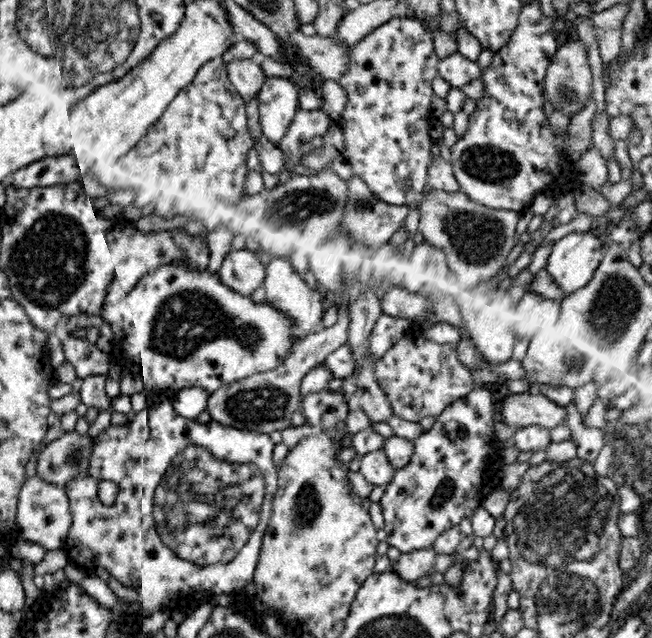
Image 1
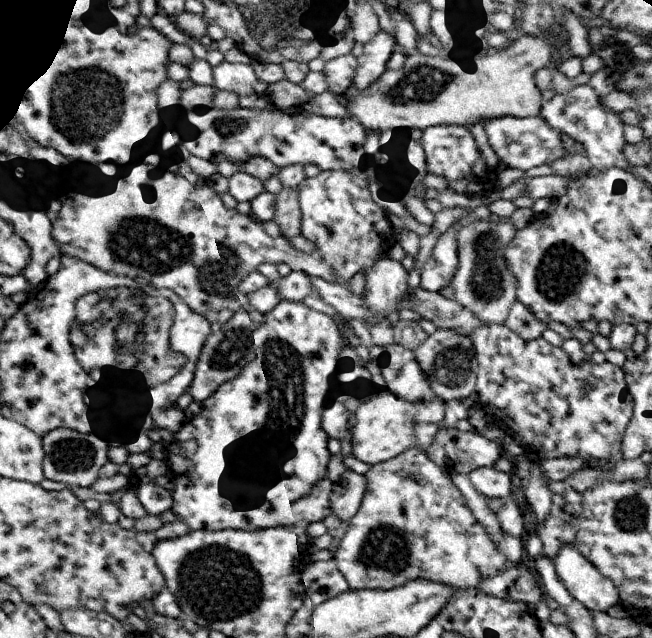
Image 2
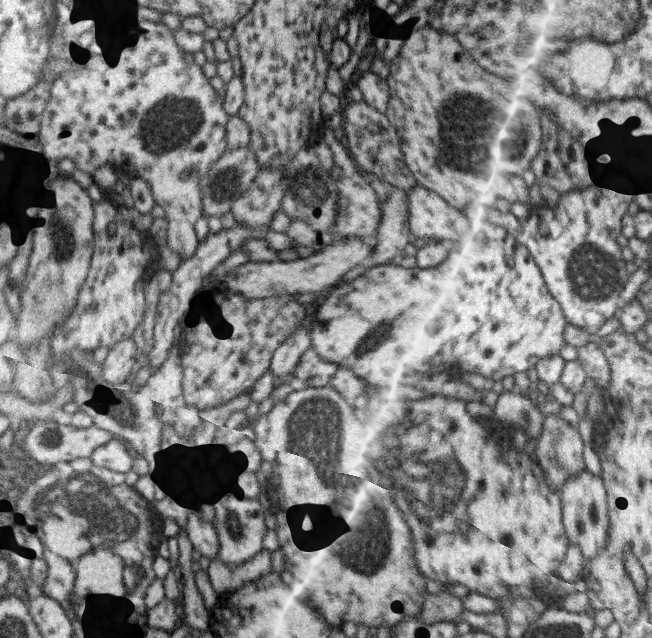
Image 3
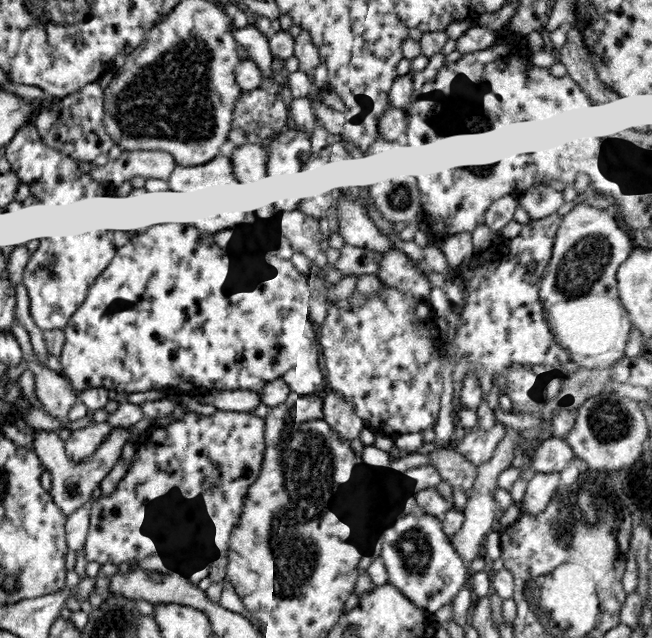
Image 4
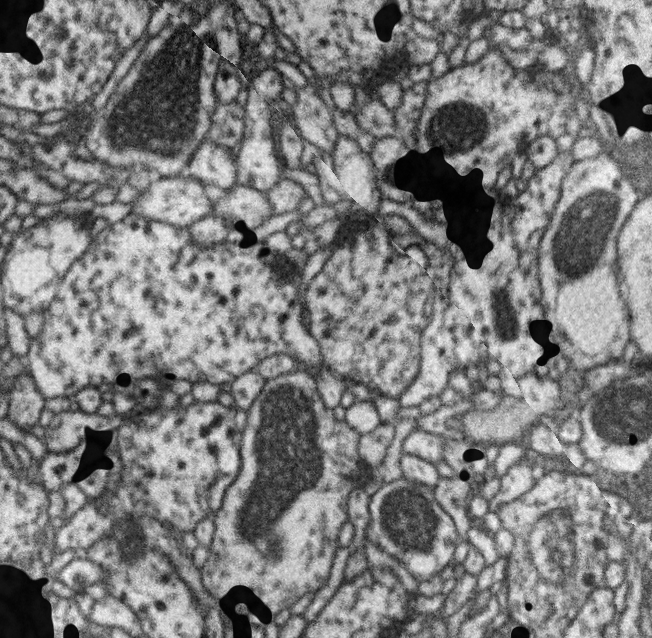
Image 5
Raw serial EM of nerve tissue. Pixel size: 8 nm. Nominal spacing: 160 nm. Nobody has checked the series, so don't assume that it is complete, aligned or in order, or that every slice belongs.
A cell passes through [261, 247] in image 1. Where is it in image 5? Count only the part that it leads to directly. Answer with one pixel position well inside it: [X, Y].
[176, 202]

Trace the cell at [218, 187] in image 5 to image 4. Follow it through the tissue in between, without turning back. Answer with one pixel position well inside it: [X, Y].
[247, 164]

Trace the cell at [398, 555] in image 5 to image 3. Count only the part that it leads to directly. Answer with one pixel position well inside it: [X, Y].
[241, 525]

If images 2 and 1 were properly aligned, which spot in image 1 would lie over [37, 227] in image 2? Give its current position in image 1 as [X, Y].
[254, 633]

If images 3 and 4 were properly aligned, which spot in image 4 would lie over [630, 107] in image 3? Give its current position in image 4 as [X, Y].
[17, 90]

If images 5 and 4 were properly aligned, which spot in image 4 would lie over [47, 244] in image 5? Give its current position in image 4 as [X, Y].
[69, 255]

